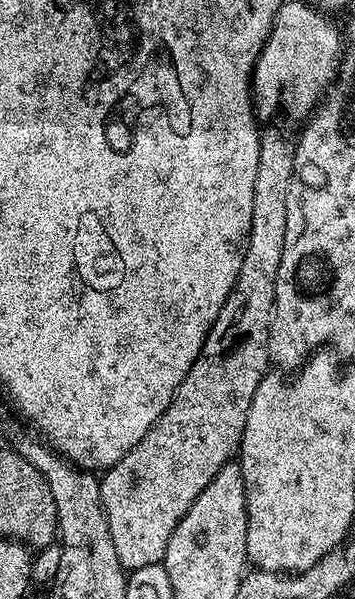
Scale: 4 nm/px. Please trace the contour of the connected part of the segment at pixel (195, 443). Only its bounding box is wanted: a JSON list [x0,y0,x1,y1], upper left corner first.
[100,128,294,570]

